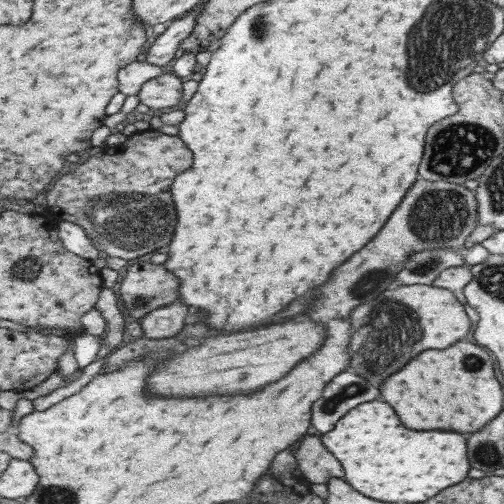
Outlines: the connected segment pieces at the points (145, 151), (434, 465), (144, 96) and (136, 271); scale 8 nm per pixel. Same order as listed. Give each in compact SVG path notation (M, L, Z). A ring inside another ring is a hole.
M160 129L136 133L121 145L104 148L57 180L46 196L47 208L57 213L62 221L80 224L92 238L94 246L105 255L134 260L148 252L157 252L172 242L178 228L178 208L172 200L172 186L176 178L192 166L194 152L180 135L170 136Z
M364 402L352 408L332 432L322 434L324 444L344 460L344 468L348 468L348 484L352 488L360 488L364 496L382 500L382 502L424 502L432 496L436 496L440 490L454 486L462 482L470 472L470 462L466 456L466 438L458 432L416 432L410 428L404 428L400 424L396 412L386 402Z
M166 73L147 82L139 96L149 107L168 109L178 106L184 100L184 81L177 74Z
M135 263L121 281L121 296L130 320L142 321L157 308L167 307L180 298L180 278L164 264Z

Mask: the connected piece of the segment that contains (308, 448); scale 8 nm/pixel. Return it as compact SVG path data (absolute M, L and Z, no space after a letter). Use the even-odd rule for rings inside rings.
M305 436L297 451L303 478L312 483L328 484L328 478L342 478L340 462L322 446L320 436Z

